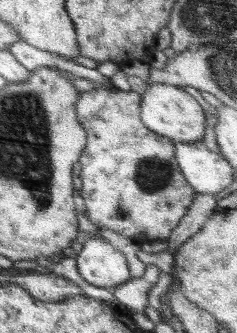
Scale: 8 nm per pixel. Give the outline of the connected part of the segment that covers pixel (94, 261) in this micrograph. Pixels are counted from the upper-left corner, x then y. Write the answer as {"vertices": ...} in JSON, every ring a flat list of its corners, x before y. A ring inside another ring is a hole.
{"vertices":[[92,236,82,244,76,265,79,274,95,286,118,286,130,279,125,255,107,239]]}

